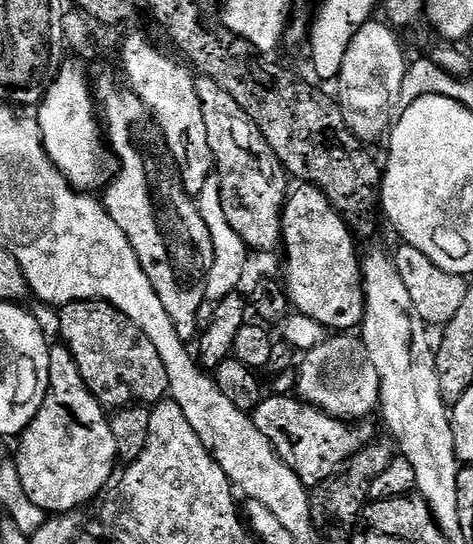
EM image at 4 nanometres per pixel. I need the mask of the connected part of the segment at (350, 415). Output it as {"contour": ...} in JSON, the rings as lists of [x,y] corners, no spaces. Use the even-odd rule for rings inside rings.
{"contour":[[[332,334],[314,346],[309,352],[303,353],[298,364],[296,389],[299,399],[306,404],[313,404],[316,408],[323,409],[331,416],[337,416],[345,422],[360,422],[363,416],[368,416],[372,411],[380,408],[380,375],[368,353],[368,347],[363,339],[356,334]]]}

